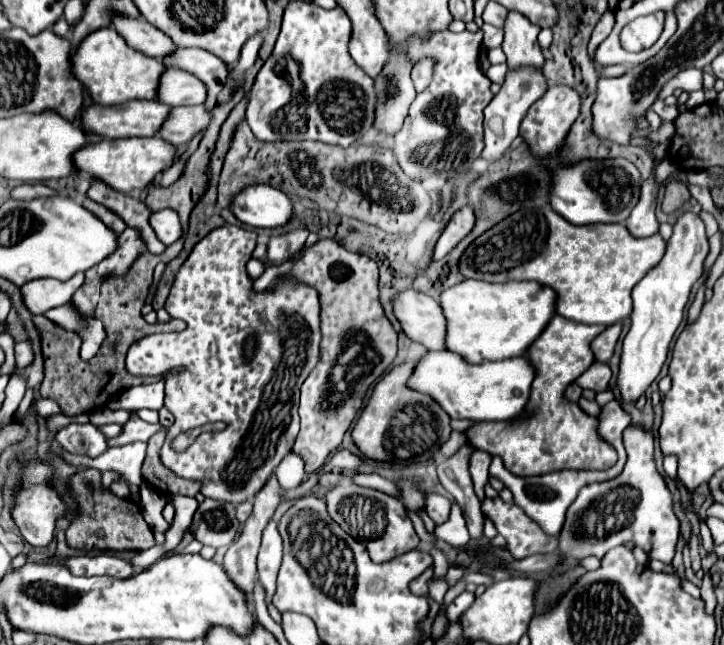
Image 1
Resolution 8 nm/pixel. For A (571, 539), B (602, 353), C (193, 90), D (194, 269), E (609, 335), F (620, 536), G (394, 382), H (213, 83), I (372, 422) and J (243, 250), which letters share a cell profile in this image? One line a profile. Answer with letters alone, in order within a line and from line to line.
A F
B E
C
D J
G I
H

